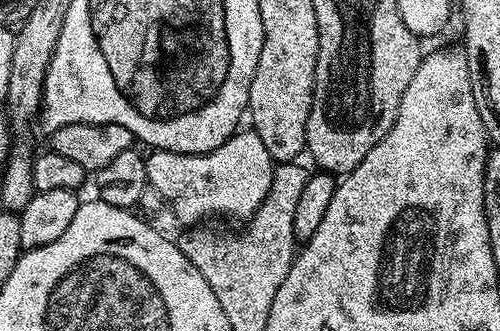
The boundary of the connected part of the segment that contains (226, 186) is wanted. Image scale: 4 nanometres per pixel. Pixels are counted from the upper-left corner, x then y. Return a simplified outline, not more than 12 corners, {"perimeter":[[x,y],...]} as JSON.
{"perimeter":[[256,132],[145,156],[181,226],[259,210],[275,161]]}

